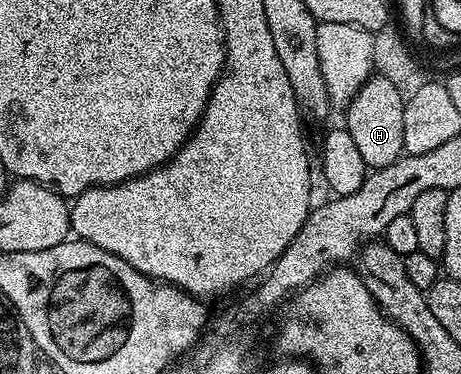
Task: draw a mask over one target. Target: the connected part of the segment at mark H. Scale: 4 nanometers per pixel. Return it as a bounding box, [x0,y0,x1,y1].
[344,76,404,170]

